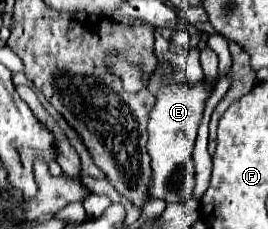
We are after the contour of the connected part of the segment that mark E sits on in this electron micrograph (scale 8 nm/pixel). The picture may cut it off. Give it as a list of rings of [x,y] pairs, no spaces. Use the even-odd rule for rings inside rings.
[[[203,82],[189,88],[187,84],[161,86],[157,92],[157,102],[149,114],[149,142],[147,152],[151,156],[151,186],[149,198],[171,202],[185,202],[193,196],[195,188],[195,168],[193,168],[193,148],[197,126],[201,122],[205,102],[211,96],[213,88],[207,88]]]

